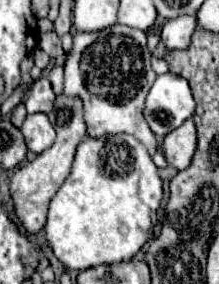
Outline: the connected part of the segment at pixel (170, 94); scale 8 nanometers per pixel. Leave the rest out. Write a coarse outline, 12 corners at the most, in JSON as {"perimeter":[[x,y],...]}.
{"perimeter":[[159,75],[145,101],[145,119],[165,137],[191,119],[189,83]]}

